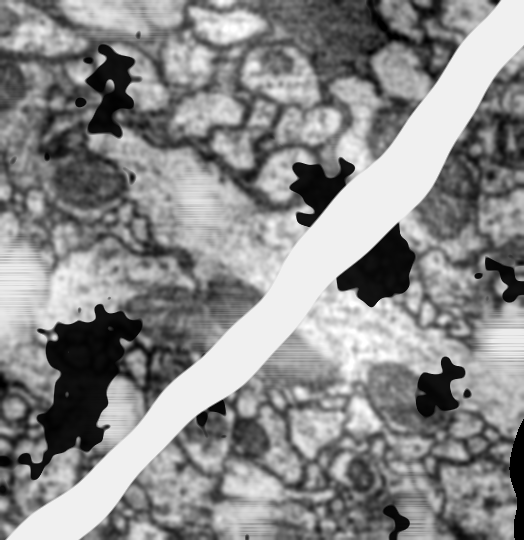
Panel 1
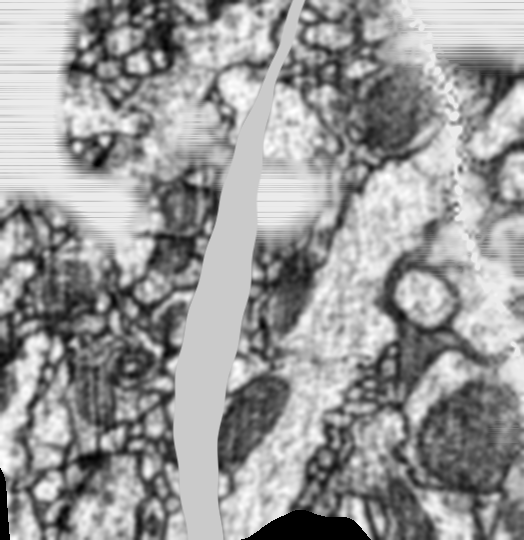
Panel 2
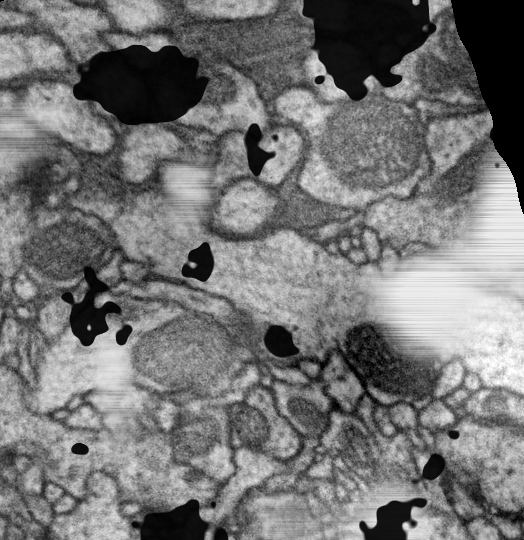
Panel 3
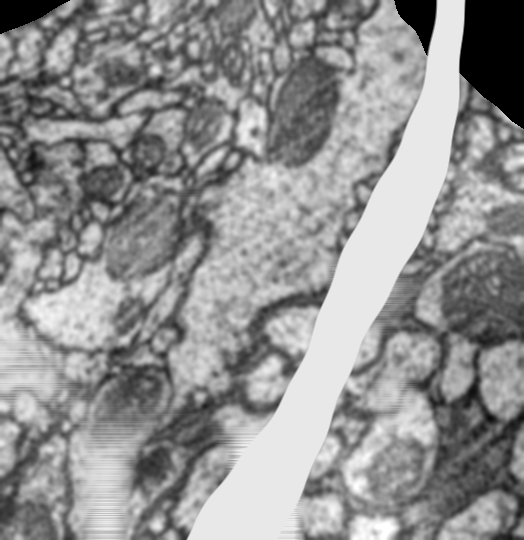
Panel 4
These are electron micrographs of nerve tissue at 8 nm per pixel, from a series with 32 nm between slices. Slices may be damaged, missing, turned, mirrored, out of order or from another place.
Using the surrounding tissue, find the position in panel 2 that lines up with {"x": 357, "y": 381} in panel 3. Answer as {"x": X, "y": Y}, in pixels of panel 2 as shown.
{"x": 240, "y": 385}

